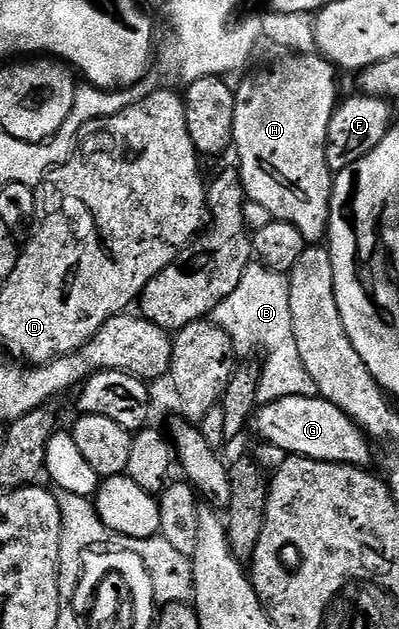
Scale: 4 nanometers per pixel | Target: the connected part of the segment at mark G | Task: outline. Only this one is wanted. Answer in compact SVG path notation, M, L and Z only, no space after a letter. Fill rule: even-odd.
M283 396L274 402L258 405L251 430L267 445L282 450L285 456L310 458L316 462L341 462L344 466L358 468L370 465L369 435L359 429L355 420L343 412L343 408L320 396Z

